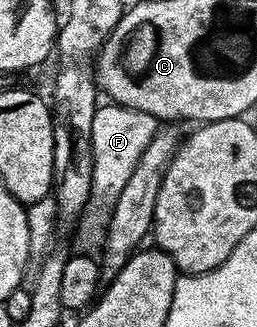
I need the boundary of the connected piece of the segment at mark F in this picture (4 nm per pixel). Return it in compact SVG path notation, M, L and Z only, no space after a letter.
M100 105L93 116L91 133L91 147L95 157L94 185L98 189L100 186L103 190L111 190L110 192L125 188L125 180L133 176L133 168L137 168L137 160L141 160L141 152L149 148L149 140L153 140L160 125L160 119L149 116L149 112L141 112L128 106Z

